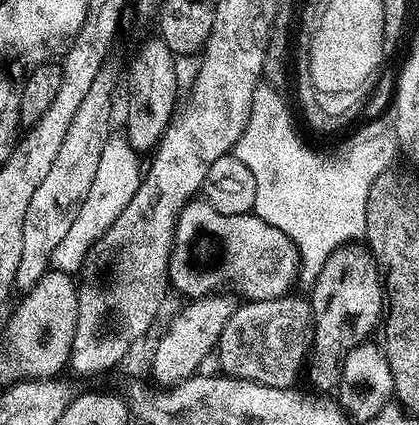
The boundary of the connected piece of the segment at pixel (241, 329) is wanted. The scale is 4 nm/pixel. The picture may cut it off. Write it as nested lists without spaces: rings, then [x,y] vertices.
[[[296,295],[278,297],[268,301],[247,301],[236,308],[235,314],[225,323],[219,336],[217,357],[219,365],[228,377],[239,377],[241,380],[256,381],[269,388],[292,388],[296,384],[295,376],[299,368],[304,368],[315,339],[315,316],[311,313],[310,300],[303,301]]]

